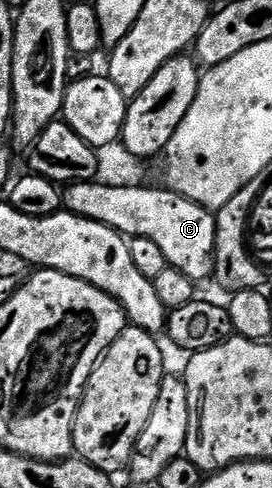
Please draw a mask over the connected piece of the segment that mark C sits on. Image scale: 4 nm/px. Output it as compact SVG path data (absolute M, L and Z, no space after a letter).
M97 180L78 181L75 185L66 186L63 193L63 204L66 212L78 217L84 217L85 219L93 219L97 223L105 223L128 239L132 237L153 239L153 243L157 243L157 247L161 247L161 252L165 255L168 266L171 269L180 269L185 275L189 275L191 281L202 283L206 277L207 279L210 278L215 271L216 214L212 210L201 207L197 203L193 203L189 199L171 192L166 187L160 187L160 189L147 188L146 184L137 187L107 187Z

